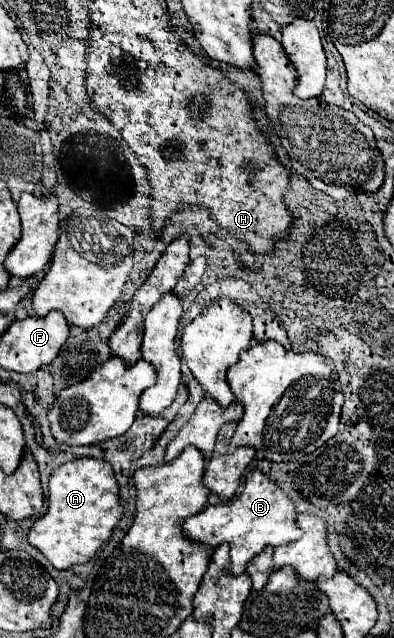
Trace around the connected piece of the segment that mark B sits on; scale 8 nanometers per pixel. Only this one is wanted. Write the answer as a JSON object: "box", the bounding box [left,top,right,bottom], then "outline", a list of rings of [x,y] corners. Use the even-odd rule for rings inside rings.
{"box":[185,469,303,575],"outline":[[[259,469],[247,473],[245,489],[241,495],[233,497],[229,503],[217,503],[207,505],[201,513],[185,519],[185,535],[193,541],[205,543],[209,547],[217,547],[221,543],[231,543],[231,563],[233,573],[241,575],[247,567],[247,563],[259,555],[267,545],[285,545],[291,541],[301,539],[303,531],[297,527],[297,513],[295,503],[283,493],[283,489],[267,475],[263,475]]]}

